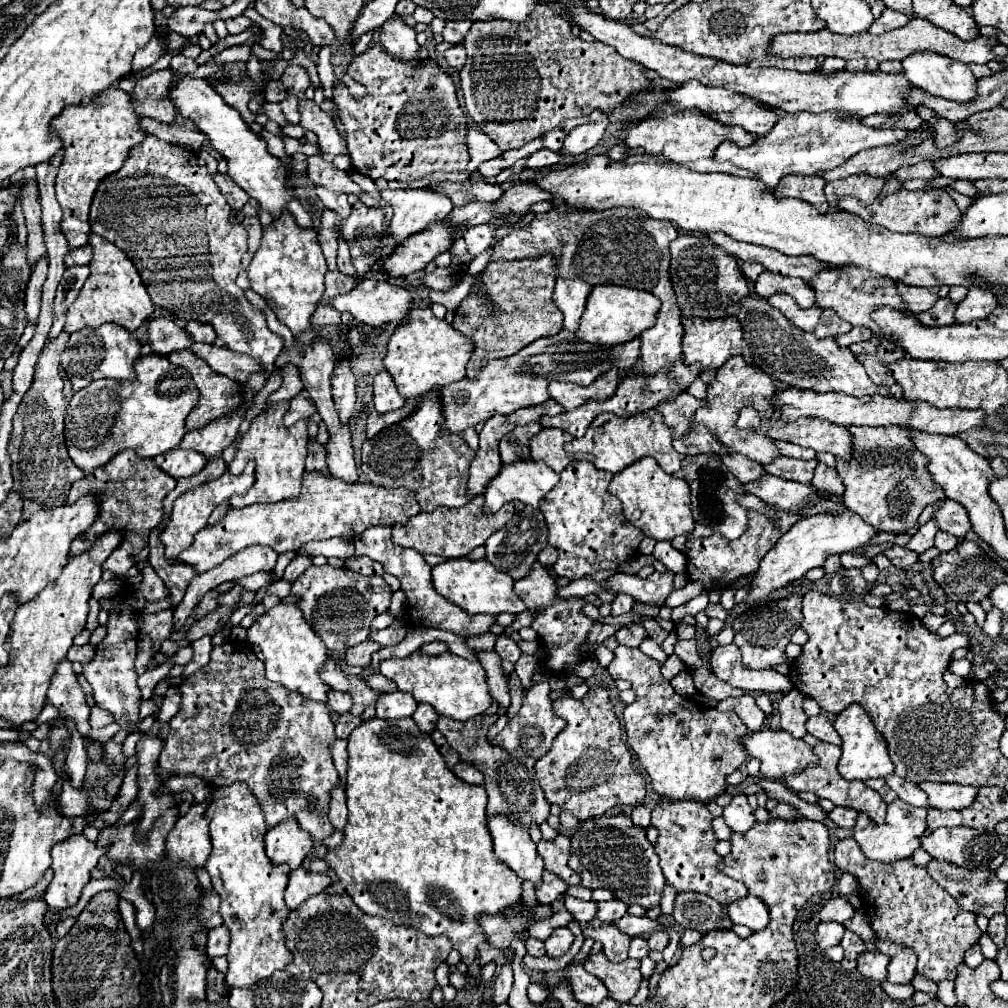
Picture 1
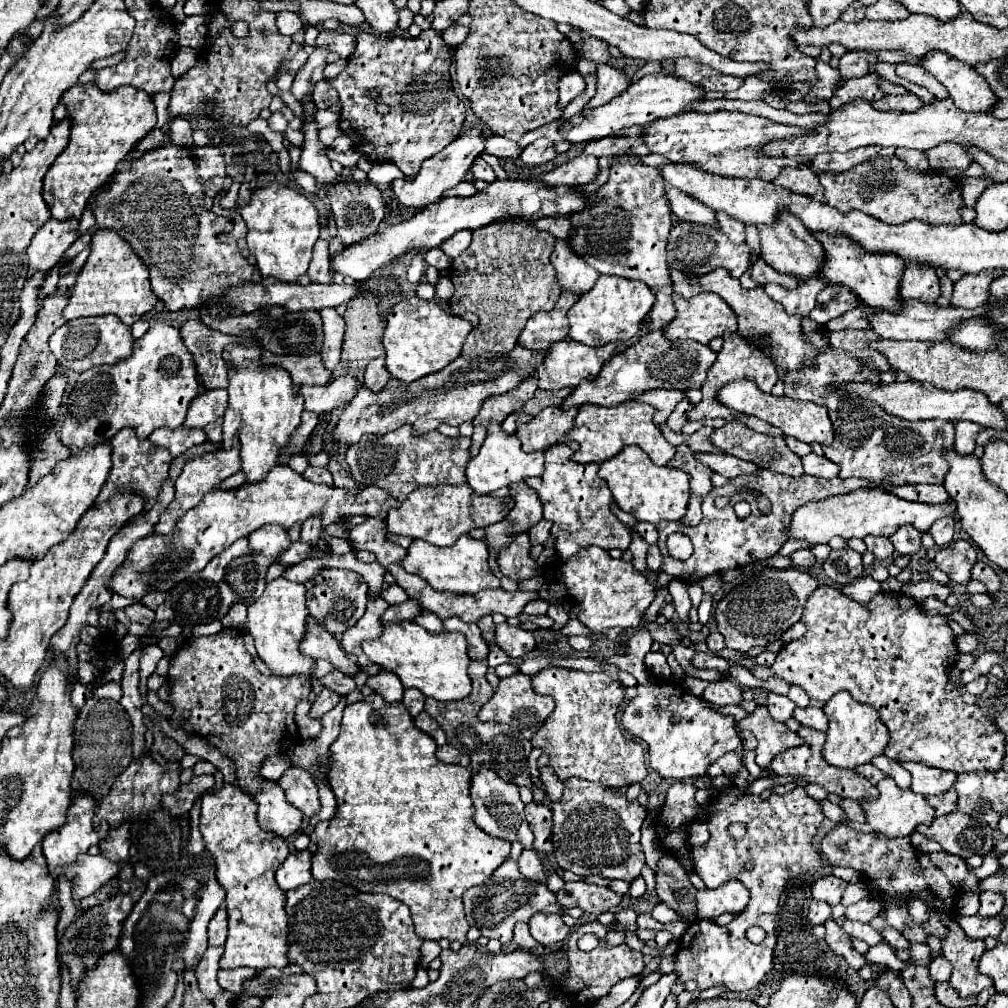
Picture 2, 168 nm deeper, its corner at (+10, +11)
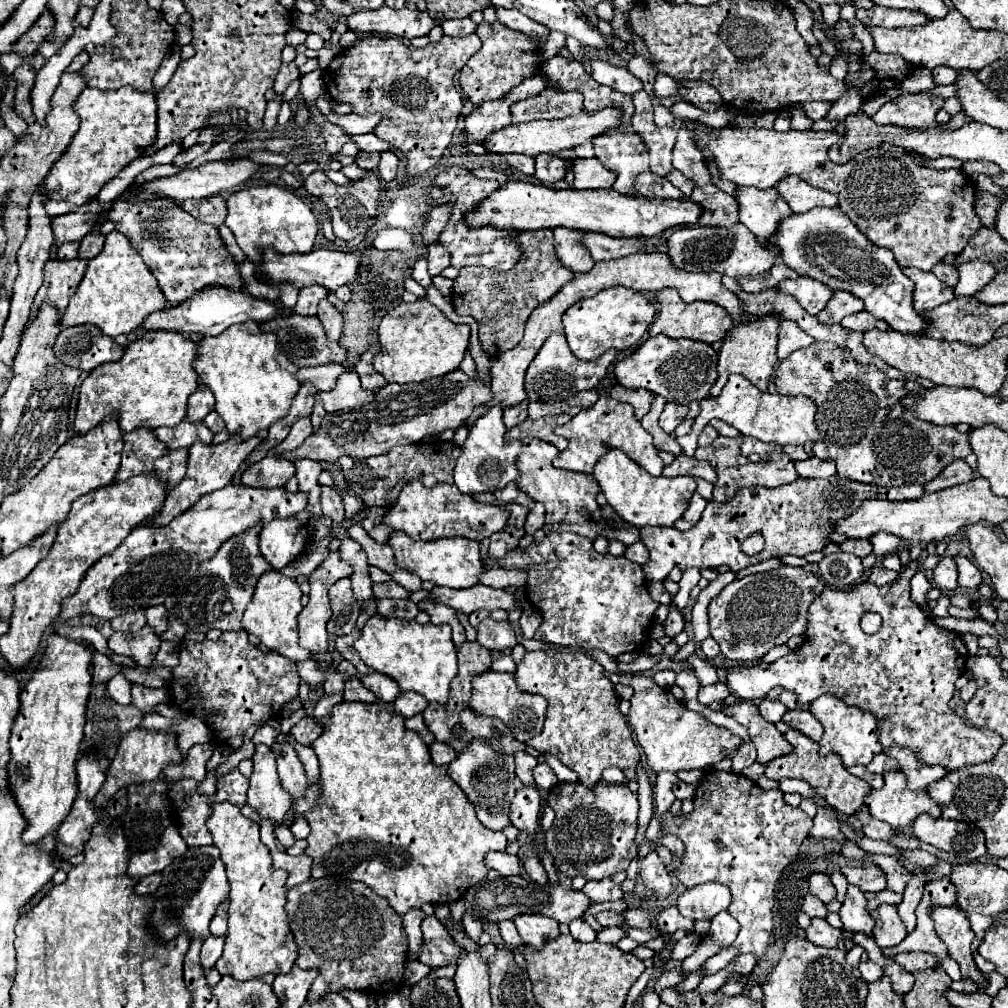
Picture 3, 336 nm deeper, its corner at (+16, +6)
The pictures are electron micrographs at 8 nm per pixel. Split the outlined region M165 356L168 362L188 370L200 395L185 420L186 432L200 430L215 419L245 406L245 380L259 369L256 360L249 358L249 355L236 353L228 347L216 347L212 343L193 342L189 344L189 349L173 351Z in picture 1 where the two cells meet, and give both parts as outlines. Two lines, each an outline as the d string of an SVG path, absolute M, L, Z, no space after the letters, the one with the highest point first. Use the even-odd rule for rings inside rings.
M193 342L189 344L189 351L192 351L195 357L205 361L215 373L226 375L229 379L243 385L245 380L248 380L248 376L259 369L256 360L249 358L249 355L236 353L228 347Z
M189 349L173 351L165 356L168 362L180 366L184 368L184 370L188 370L188 374L192 377L200 395L196 405L194 405L194 408L192 408L192 411L190 411L185 420L186 432L200 430L210 425L210 423L213 423L215 419L228 415L235 409L246 405L245 386L243 384L229 379L226 375L215 373L215 371L212 371L212 369L208 367L205 361L195 357Z

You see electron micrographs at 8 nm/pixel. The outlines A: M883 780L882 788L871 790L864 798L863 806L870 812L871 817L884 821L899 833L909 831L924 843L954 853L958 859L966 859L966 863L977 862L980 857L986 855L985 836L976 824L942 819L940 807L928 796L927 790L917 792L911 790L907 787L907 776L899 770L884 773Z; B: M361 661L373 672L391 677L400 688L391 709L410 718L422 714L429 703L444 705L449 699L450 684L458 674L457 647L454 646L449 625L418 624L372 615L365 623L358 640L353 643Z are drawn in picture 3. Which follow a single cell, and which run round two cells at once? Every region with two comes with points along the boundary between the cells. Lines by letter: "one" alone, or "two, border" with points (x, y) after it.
A: two, border (940, 818), (922, 813), (912, 822), (909, 831)
B: two, border (400, 692), (414, 690), (429, 702)

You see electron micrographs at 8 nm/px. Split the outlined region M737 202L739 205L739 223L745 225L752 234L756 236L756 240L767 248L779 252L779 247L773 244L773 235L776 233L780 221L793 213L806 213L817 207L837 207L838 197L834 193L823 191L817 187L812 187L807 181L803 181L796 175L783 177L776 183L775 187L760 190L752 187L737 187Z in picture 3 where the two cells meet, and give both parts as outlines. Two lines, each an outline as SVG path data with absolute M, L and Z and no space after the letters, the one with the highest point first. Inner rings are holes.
M796 175L783 177L776 183L779 196L788 203L793 213L806 213L817 207L837 207L838 197L834 193L812 187Z
M741 186L737 189L739 223L745 225L761 245L778 253L779 247L772 242L773 235L780 221L792 214L790 206L775 187L760 190Z

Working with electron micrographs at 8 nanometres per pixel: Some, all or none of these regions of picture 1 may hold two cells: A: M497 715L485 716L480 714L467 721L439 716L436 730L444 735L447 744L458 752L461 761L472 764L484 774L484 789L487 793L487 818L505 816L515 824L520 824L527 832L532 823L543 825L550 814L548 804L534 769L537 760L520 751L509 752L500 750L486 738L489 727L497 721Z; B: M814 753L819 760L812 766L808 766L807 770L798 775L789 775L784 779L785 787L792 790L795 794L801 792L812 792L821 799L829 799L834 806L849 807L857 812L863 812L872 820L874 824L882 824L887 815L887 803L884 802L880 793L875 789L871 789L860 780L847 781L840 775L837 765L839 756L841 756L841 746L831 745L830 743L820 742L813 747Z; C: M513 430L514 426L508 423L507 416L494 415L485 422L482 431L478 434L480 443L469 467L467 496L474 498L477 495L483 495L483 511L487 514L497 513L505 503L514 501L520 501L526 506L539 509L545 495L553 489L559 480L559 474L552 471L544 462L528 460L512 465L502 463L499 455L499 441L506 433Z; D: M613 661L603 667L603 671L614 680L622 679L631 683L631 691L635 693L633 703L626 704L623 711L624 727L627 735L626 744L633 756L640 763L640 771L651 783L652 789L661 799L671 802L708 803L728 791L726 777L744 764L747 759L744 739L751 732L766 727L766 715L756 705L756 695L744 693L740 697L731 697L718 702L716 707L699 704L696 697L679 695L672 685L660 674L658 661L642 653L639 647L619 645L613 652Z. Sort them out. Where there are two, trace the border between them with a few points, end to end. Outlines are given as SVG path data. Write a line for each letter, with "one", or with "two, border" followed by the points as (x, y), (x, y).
A: one
B: one
C: two, border (503, 464), (487, 484), (483, 494)
D: two, border (714, 708), (732, 710), (750, 732)

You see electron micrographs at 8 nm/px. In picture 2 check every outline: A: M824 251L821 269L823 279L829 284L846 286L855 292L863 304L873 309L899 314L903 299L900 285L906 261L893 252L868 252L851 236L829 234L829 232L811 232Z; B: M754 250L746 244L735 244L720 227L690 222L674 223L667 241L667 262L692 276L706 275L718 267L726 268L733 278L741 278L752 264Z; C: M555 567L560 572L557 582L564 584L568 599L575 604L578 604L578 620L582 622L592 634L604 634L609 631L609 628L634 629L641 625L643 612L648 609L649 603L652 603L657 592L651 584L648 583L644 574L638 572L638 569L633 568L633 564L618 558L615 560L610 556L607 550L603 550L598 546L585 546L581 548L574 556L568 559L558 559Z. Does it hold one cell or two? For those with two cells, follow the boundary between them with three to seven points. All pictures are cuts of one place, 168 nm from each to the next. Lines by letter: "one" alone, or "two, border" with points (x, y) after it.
A: one
B: one
C: one

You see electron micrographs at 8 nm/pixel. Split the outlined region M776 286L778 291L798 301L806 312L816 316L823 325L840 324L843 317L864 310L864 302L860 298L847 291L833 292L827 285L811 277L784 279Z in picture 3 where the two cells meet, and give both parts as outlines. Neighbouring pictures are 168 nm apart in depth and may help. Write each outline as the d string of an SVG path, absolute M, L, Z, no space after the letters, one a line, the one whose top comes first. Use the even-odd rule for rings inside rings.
M798 276L797 279L784 279L776 285L778 291L790 295L810 315L817 315L824 309L833 291L821 281L811 277Z
M838 290L833 292L833 297L828 300L822 311L816 316L818 322L823 325L840 324L843 317L859 313L864 310L864 302L860 298L847 293L847 291Z

